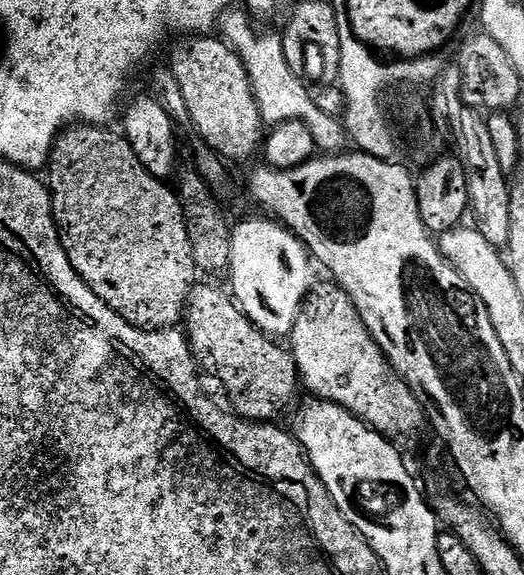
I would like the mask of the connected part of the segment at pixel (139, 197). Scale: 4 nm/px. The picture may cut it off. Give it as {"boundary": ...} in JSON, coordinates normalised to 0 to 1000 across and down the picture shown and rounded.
{"boundary":[[[141,216],[109,237],[88,317],[115,423],[135,463],[202,529],[261,570],[313,574],[349,555],[378,468],[342,339],[263,278],[239,235],[185,219]]]}

